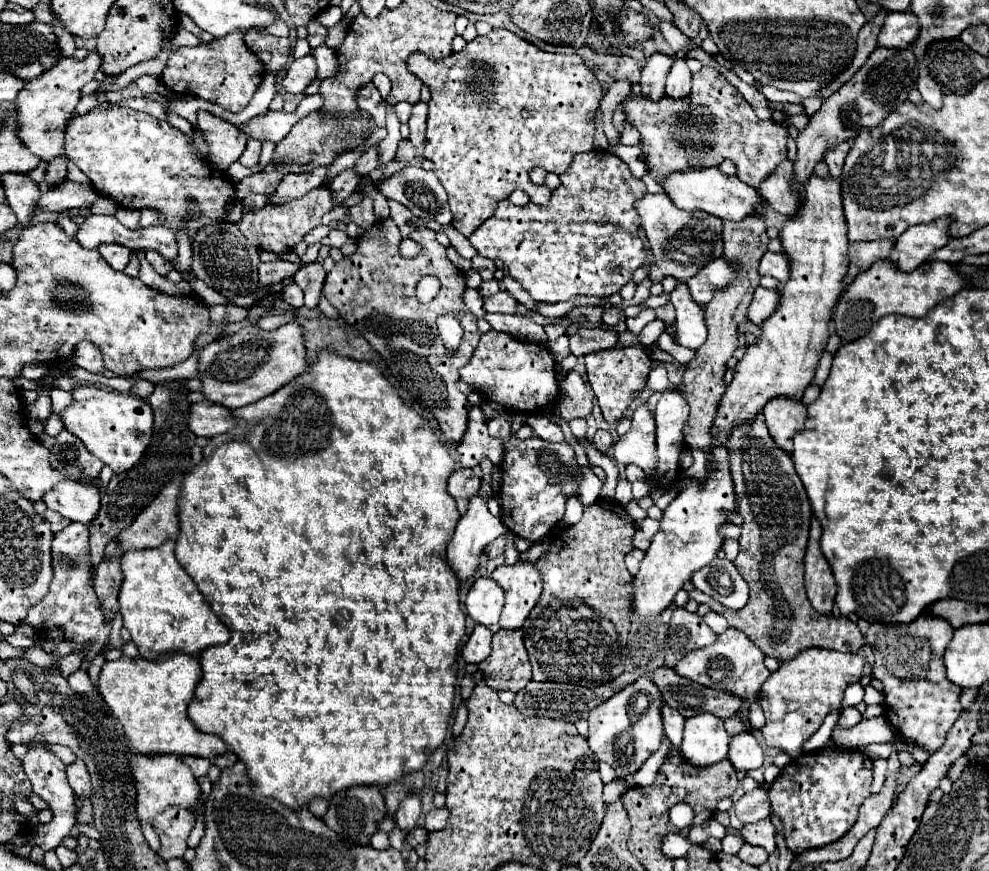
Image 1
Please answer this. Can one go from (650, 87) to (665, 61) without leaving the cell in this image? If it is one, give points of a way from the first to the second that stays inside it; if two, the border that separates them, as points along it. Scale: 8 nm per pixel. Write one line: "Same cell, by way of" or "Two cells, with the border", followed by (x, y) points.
Same cell, by way of (654, 87)

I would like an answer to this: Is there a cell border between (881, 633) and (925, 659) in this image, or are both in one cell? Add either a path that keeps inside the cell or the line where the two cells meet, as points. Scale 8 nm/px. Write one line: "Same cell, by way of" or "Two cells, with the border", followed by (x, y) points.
Same cell, by way of (916, 655)

